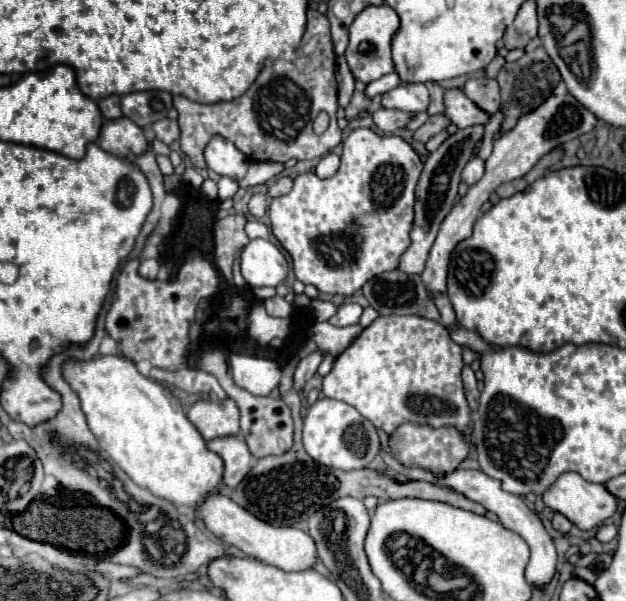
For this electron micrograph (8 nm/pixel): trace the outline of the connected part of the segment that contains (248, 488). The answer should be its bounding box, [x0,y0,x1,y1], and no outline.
[229,365,485,527]

